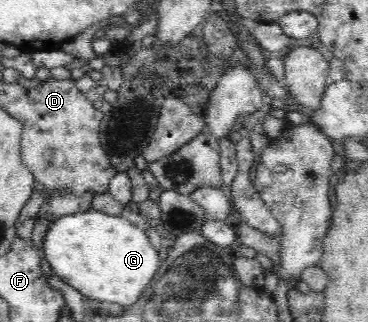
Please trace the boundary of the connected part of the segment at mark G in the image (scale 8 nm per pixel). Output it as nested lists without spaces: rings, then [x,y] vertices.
[[[95,209],[65,215],[53,220],[43,240],[43,255],[60,279],[77,289],[86,300],[97,299],[120,305],[132,306],[138,301],[146,286],[154,279],[156,271],[161,266],[158,253],[150,245],[146,232],[134,227],[124,217],[114,217],[107,212]]]

